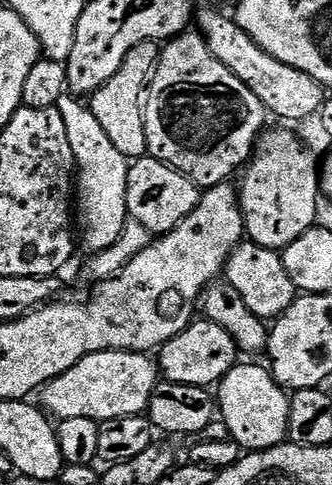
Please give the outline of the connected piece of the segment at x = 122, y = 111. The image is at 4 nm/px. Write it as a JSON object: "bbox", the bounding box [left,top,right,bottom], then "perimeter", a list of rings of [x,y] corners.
{"bbox":[89,41,161,159],"perimeter":[[[146,41],[137,43],[129,55],[125,55],[125,63],[121,63],[121,71],[109,79],[109,83],[102,85],[95,93],[90,94],[89,107],[93,115],[97,115],[97,123],[109,135],[109,140],[117,146],[117,151],[128,159],[138,159],[148,156],[147,140],[145,139],[145,94],[149,89],[149,82],[159,63],[161,52],[160,42]]]}

